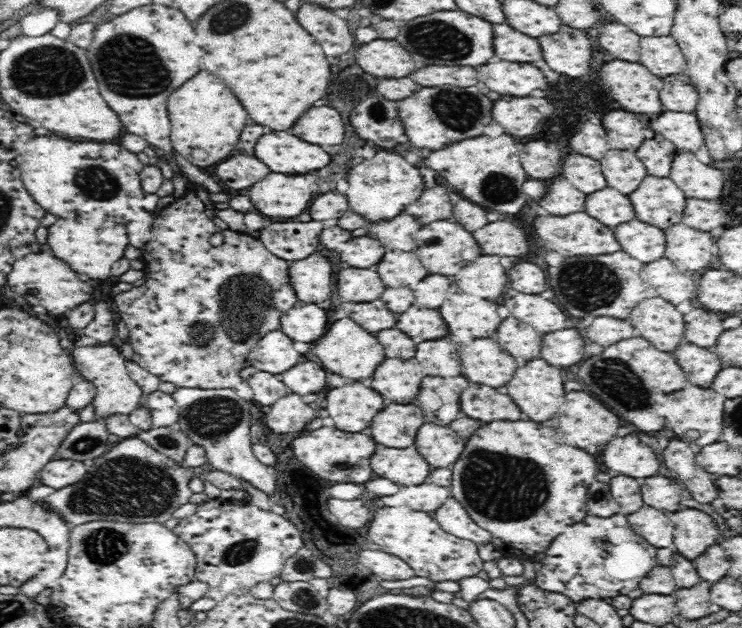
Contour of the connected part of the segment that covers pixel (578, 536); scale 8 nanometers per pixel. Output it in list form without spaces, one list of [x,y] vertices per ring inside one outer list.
[[[616,512],[608,517],[588,514],[580,523],[566,528],[541,560],[542,567],[535,571],[534,587],[558,593],[572,602],[586,599],[602,600],[628,595],[639,587],[640,581],[658,565],[657,548],[636,534],[627,521],[627,515]]]

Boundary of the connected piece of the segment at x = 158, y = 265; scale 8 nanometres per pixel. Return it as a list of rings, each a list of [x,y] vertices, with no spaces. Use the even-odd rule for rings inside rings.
[[[190,184],[189,189],[187,190],[186,194],[182,197],[176,200],[176,202],[173,202],[173,204],[170,204],[168,208],[164,208],[164,210],[160,210],[159,213],[154,214],[154,220],[152,225],[152,238],[148,241],[148,244],[145,244],[142,248],[142,252],[140,254],[141,260],[144,264],[144,278],[146,281],[143,285],[139,287],[135,287],[133,289],[130,289],[128,291],[122,291],[120,294],[117,294],[115,296],[116,306],[118,307],[118,314],[121,317],[121,320],[125,322],[126,327],[129,330],[129,344],[132,346],[133,349],[133,362],[136,362],[138,366],[141,366],[143,369],[148,370],[148,372],[151,372],[154,374],[154,376],[158,376],[158,378],[161,380],[161,382],[172,382],[176,388],[203,388],[204,390],[209,389],[224,389],[224,388],[234,388],[234,386],[238,386],[240,382],[242,382],[242,378],[240,377],[240,370],[242,368],[246,368],[248,365],[247,358],[248,353],[252,350],[252,347],[255,346],[255,344],[260,340],[263,336],[266,336],[268,332],[272,332],[273,330],[280,330],[280,316],[283,316],[284,312],[288,310],[288,308],[294,308],[294,304],[298,302],[296,300],[296,294],[294,294],[294,289],[290,285],[290,280],[288,276],[289,272],[289,264],[287,260],[284,260],[283,258],[280,258],[279,256],[276,256],[275,254],[272,254],[265,246],[264,243],[259,238],[252,237],[247,232],[241,233],[235,230],[230,230],[229,228],[223,229],[221,232],[218,231],[218,228],[216,225],[214,225],[213,218],[215,217],[215,211],[217,208],[215,207],[215,204],[211,202],[210,196],[208,195],[209,192],[204,189],[204,187],[198,187],[197,185]],[[217,232],[220,232],[223,236],[223,242],[219,246],[214,246],[210,243],[210,238],[214,236]]]

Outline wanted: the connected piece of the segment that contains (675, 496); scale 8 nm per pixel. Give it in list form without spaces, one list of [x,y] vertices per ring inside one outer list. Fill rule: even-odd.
[[[664,475],[644,478],[641,482],[641,495],[644,499],[644,504],[655,509],[678,510],[684,488],[676,482],[672,482],[672,480],[672,478]]]

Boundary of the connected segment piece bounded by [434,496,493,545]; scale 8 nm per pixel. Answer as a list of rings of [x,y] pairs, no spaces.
[[[452,496],[434,511],[434,518],[448,534],[470,540],[478,545],[493,542],[492,535],[478,526],[464,507]]]

